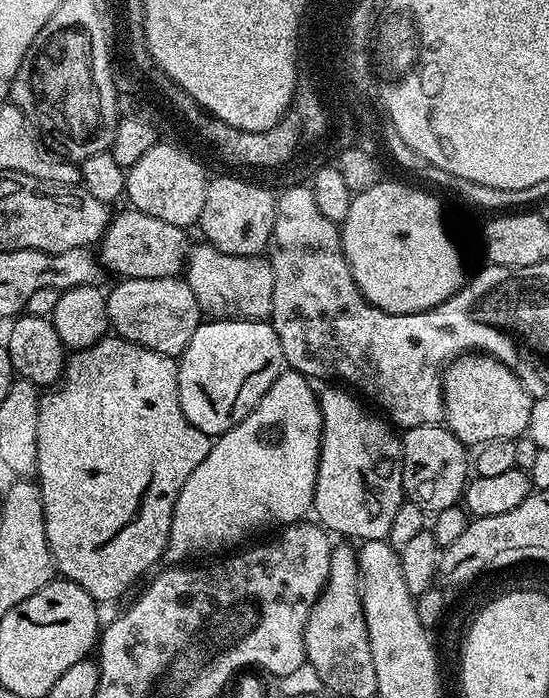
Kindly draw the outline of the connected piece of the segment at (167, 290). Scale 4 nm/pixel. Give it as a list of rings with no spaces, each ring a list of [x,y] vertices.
[[[170,278],[121,279],[107,293],[108,323],[115,335],[141,344],[163,356],[179,357],[186,350],[194,330],[202,323],[202,313],[194,290],[190,290],[187,279]]]

